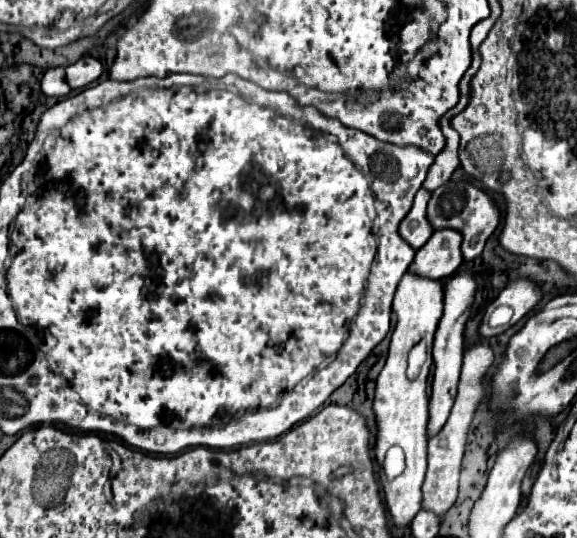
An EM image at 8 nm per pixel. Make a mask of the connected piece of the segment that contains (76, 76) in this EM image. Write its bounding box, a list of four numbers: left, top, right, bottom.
[66,55,102,89]

